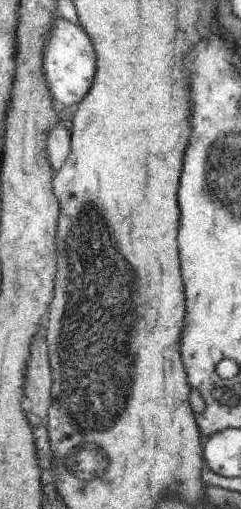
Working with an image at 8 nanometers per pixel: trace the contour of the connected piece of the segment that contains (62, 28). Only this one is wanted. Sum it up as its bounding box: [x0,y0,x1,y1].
[43,20,96,107]

